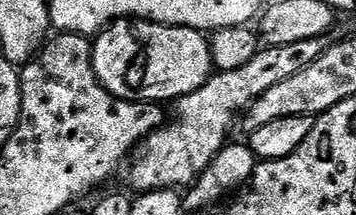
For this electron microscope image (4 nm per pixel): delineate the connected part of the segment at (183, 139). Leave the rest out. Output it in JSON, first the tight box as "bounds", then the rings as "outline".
{"bounds":[128,37,329,192],"outline":[[[312,37],[310,41],[298,41],[291,45],[264,47],[241,68],[216,71],[206,81],[206,85],[175,100],[176,116],[173,119],[171,116],[160,130],[144,138],[139,148],[140,156],[138,151],[131,160],[133,163],[128,171],[128,183],[133,187],[133,192],[191,187],[208,168],[210,161],[214,161],[214,157],[229,142],[228,134],[235,123],[237,126],[238,116],[247,111],[255,99],[262,97],[266,89],[278,85],[278,81],[286,77],[294,77],[294,73],[306,69],[306,65],[318,61],[318,57],[322,57],[322,53],[328,50],[329,46],[327,38]]]}

